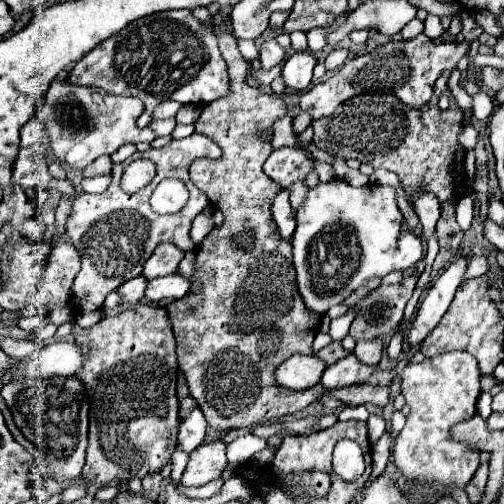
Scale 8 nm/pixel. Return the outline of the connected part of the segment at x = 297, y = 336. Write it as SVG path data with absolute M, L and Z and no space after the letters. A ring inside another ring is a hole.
M223 15L223 23L213 27L221 55L229 67L229 95L215 99L205 105L201 117L195 123L195 131L211 137L223 151L217 160L199 158L189 168L191 181L203 189L211 201L223 215L225 221L221 227L213 229L195 251L195 281L199 283L199 291L193 295L185 295L167 307L169 319L173 323L175 339L177 339L177 359L179 369L185 373L189 391L193 399L199 403L207 423L217 431L229 429L249 429L259 421L279 419L283 415L297 413L305 409L311 401L317 401L321 395L333 395L347 405L375 405L385 407L389 403L389 387L371 387L371 385L353 385L335 391L325 391L323 387L311 387L309 391L283 391L273 383L273 371L281 361L295 353L313 355L313 339L319 331L317 317L309 313L305 303L301 303L301 295L297 295L295 287L295 271L291 263L291 243L283 241L277 235L277 227L271 215L271 205L275 195L281 191L273 179L263 173L263 163L273 151L269 141L263 141L261 133L271 131L273 123L287 113L287 107L281 97L265 95L257 87L245 83L249 63L237 49L237 41L231 35L229 15Z

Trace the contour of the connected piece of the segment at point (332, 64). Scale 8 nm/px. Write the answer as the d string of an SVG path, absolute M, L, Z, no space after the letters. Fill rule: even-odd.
M337 49L335 53L327 55L325 65L327 65L327 69L329 69L329 71L335 71L335 67L343 65L343 63L347 61L347 57L349 57L349 49Z

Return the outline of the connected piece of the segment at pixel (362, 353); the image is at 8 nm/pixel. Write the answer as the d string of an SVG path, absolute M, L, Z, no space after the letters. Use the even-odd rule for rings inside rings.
M361 339L357 341L357 347L353 353L361 359L361 363L379 363L383 349L385 349L383 339L369 339L369 341Z

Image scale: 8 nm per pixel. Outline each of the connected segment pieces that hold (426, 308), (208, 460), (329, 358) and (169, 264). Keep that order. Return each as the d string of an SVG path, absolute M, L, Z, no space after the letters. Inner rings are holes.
M461 257L453 261L439 277L437 281L427 289L429 293L419 305L419 311L415 315L415 321L411 323L407 331L407 343L411 347L417 347L423 343L423 339L435 329L435 325L441 321L445 311L449 309L449 303L453 301L453 295L457 287L461 285L461 277L465 273L469 259Z
M205 439L189 457L183 473L183 485L205 485L215 477L221 477L227 467L227 443L223 439Z
M337 341L329 343L327 347L323 347L321 351L317 351L317 353L315 353L315 357L319 357L327 367L329 367L329 365L333 365L333 363L337 363L337 361L339 361L339 359L343 359L345 355L349 355L349 351L345 351L345 349L343 349L343 345L341 345L341 343L337 343Z
M161 243L161 247L157 247L153 255L147 259L143 267L143 277L151 281L155 277L163 277L177 271L177 265L181 263L183 255L185 253L177 249L173 243Z

